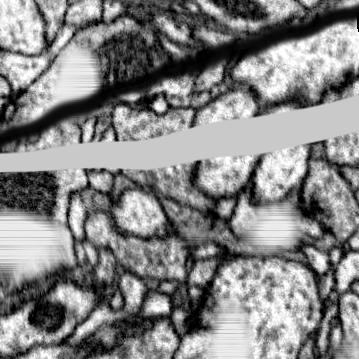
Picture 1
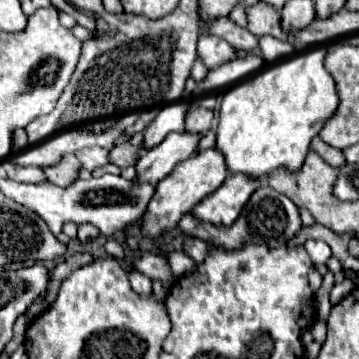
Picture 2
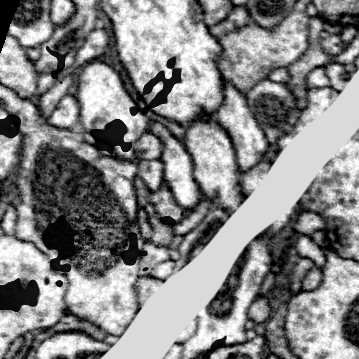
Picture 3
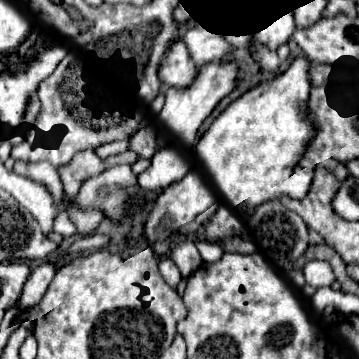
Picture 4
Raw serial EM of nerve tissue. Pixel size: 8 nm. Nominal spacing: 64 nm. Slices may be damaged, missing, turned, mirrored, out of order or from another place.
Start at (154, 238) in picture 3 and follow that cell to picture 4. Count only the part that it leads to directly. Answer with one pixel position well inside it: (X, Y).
(144, 143)

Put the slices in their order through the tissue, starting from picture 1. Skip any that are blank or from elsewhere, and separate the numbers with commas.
1, 3, 2, 4

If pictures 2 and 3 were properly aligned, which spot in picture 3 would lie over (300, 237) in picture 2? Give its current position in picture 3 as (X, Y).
(303, 88)

